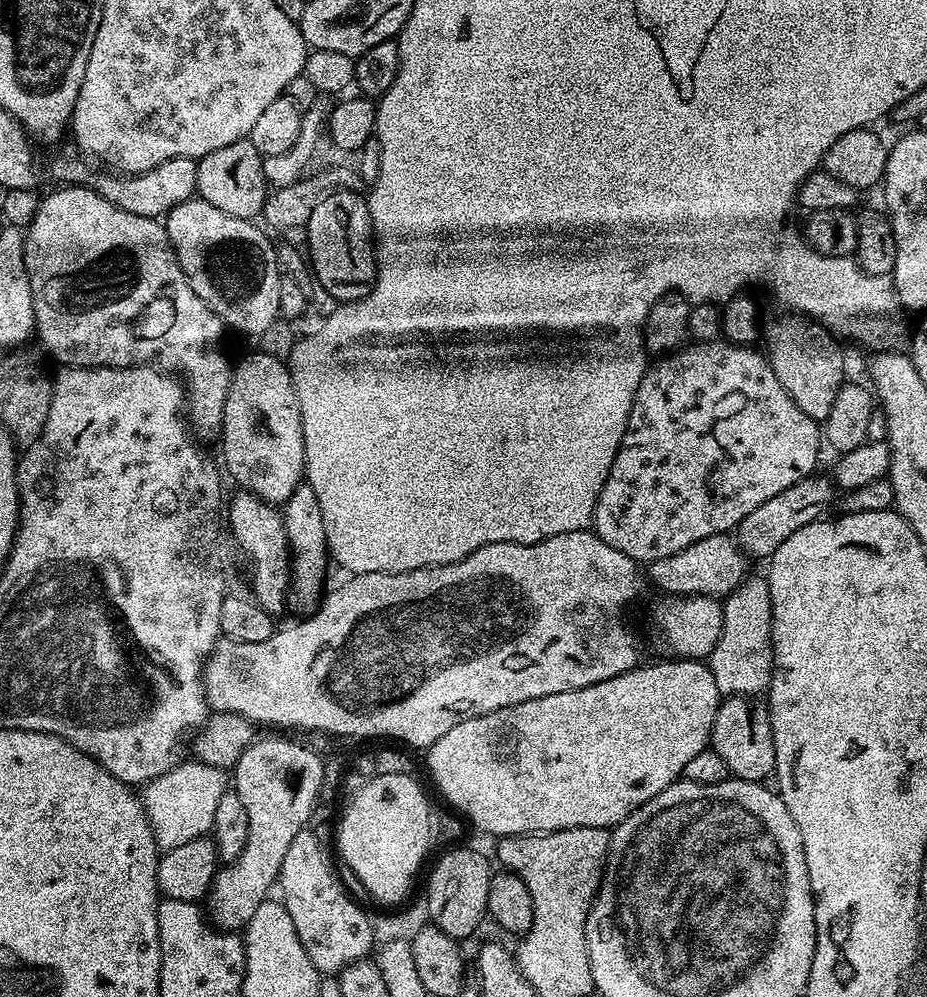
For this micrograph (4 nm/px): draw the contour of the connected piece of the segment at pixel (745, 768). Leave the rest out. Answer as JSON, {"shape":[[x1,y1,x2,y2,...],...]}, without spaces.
{"shape":[[747,696,727,697,714,718,710,748,718,754,718,758,722,758,722,762,726,762,729,773,735,779,762,782,775,773,776,751,767,707,756,702]]}

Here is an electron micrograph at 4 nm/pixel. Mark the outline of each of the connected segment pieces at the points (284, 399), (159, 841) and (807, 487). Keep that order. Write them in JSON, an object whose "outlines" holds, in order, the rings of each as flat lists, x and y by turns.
{"outlines":[[[257,351,255,355,238,364,232,384,228,387,222,425,224,464,228,467,229,474,240,483,239,487,243,491,253,492,257,498,270,505,282,506,305,479,302,414,289,365,262,351]],[[177,763,143,785,142,805,148,825,152,828,152,837,156,840,157,849,186,846,187,843,207,837,212,831,214,806,226,788,225,773,209,764,191,763]],[[816,479,800,480,794,486,782,490,782,494,770,498,770,502,762,502,762,506,758,506,758,510,746,514,734,529,734,540,739,550,749,557,770,558,780,551,782,542,786,542,786,538,790,538,790,534,794,534,794,530,811,524,813,520,817,519,821,513,819,512,820,507,828,500,828,484,824,480]]]}

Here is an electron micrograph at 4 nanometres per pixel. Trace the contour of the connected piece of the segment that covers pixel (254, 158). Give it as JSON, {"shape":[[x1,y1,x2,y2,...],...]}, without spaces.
{"shape":[[248,138,236,140,230,146,222,146,222,150,201,156,196,166,196,191,199,199,210,202,210,206,218,206,222,214,255,221,263,213,264,201,270,195,270,184,263,174,264,159]]}

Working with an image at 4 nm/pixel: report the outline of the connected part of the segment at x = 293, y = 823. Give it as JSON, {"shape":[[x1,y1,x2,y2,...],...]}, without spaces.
{"shape":[[259,740,249,744,234,765,234,788,250,818,246,846,236,860,225,863,212,877,206,896,211,923,220,930,243,930,254,918,254,910,269,899,268,891,273,891,280,879,282,858,286,858,290,842,305,829,304,823,313,819,324,777,324,760,310,749,292,740]]}

